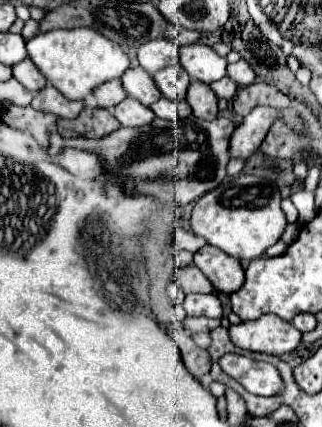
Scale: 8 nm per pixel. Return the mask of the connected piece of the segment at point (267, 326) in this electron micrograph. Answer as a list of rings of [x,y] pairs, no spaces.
[[[260,316],[252,322],[240,322],[238,326],[230,326],[230,340],[244,350],[266,352],[274,356],[282,356],[284,352],[296,350],[302,334],[286,320],[278,316]]]

